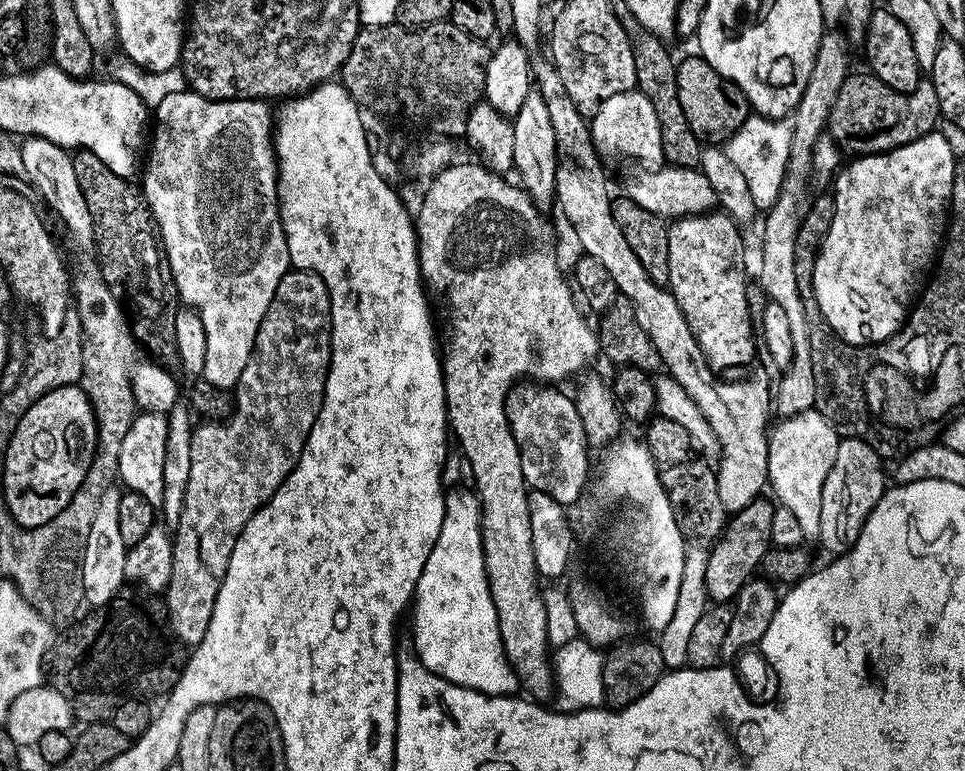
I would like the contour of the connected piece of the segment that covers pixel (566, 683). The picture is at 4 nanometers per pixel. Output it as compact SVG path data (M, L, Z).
M560 594L556 604L560 607L560 640L564 645L557 652L555 649L552 660L555 707L561 712L581 712L583 708L599 708L605 703L602 686L605 653L589 640L577 638L580 636L578 622L574 620L572 602L567 595Z

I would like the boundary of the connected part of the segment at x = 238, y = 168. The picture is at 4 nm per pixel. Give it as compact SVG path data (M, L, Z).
M183 90L184 92L172 92L161 95L158 103L160 105L154 108L154 128L156 124L156 133L151 133L150 147L146 152L146 164L148 160L148 169L144 172L144 182L142 181L142 189L146 202L152 208L153 218L156 220L156 225L159 228L159 243L162 245L163 259L166 261L169 270L172 272L172 278L177 286L177 294L179 299L183 301L187 307L193 308L195 312L202 318L202 330L206 330L206 362L204 363L204 370L202 377L206 382L213 383L216 387L227 388L229 390L235 389L238 378L242 378L242 370L246 370L246 362L250 362L250 354L254 350L254 342L256 341L256 335L258 334L258 326L262 322L262 318L266 314L266 310L270 306L270 302L274 298L274 290L278 290L278 282L282 282L282 278L290 271L290 261L288 259L288 239L284 233L284 227L280 221L280 195L276 189L276 149L274 147L274 116L268 113L268 108L263 99L259 100L207 100L204 96L199 96L198 93L191 90Z

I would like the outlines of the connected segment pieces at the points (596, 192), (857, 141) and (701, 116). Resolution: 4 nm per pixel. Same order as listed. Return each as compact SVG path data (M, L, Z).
M533 59L531 66L535 91L542 94L546 108L550 110L550 122L554 122L557 149L572 159L559 161L555 203L558 208L560 204L577 242L584 247L583 255L598 258L598 262L606 266L610 278L614 278L617 293L632 303L650 342L654 342L654 350L659 354L667 375L673 376L678 386L682 386L682 390L694 398L698 410L702 410L714 434L718 434L720 469L717 467L714 472L718 482L718 498L722 498L725 512L738 513L758 499L763 493L760 491L763 488L765 491L768 484L768 411L771 413L774 408L770 384L768 388L764 380L719 380L716 377L719 375L708 365L708 359L698 346L671 291L665 285L654 283L650 274L642 270L638 254L630 250L618 222L614 222L613 197L608 196L608 184L598 171L588 166L587 156L581 154L590 140L589 121L574 106L570 94L566 94L566 86L562 86L562 78L551 59Z
M861 70L861 72L853 71L846 78L846 82L842 82L842 90L838 90L838 98L830 110L826 130L836 139L837 146L845 153L871 156L878 152L888 152L892 148L901 148L904 144L922 138L937 127L940 119L938 94L934 94L932 83L921 82L913 92L899 92L886 86L886 82L882 82L877 76Z
M699 54L688 56L684 61L681 59L677 63L676 85L682 114L686 114L686 122L690 122L690 130L694 130L694 134L705 145L723 145L724 141L733 136L750 115L750 105L739 86L722 74L718 74L718 70L714 70L714 66L710 66L710 62L706 62Z

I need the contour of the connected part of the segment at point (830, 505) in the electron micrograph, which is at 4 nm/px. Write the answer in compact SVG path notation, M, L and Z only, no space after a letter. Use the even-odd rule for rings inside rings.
M844 438L838 446L838 454L834 458L834 466L826 474L826 482L822 486L822 526L820 527L819 543L824 543L824 548L831 554L843 554L854 546L860 537L862 526L868 515L874 510L876 503L882 498L886 487L884 481L885 461L880 458L871 443L864 438Z

